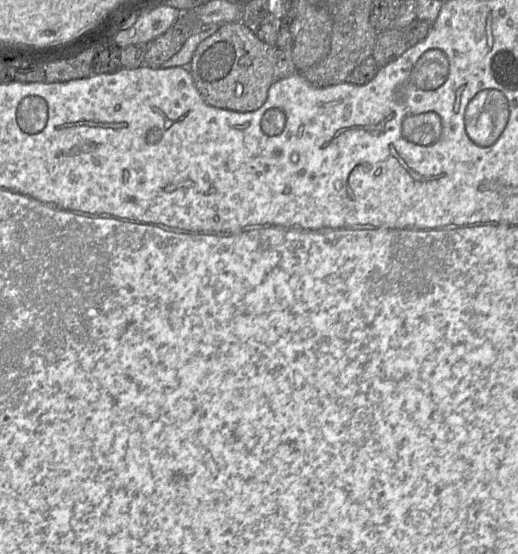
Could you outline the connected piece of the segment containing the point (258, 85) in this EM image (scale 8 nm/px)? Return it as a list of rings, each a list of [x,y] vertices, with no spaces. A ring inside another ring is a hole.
[[[228,22],[196,48],[191,62],[184,66],[192,76],[194,86],[212,107],[236,112],[251,112],[266,101],[268,90],[275,82],[277,47],[261,41],[242,22]]]

